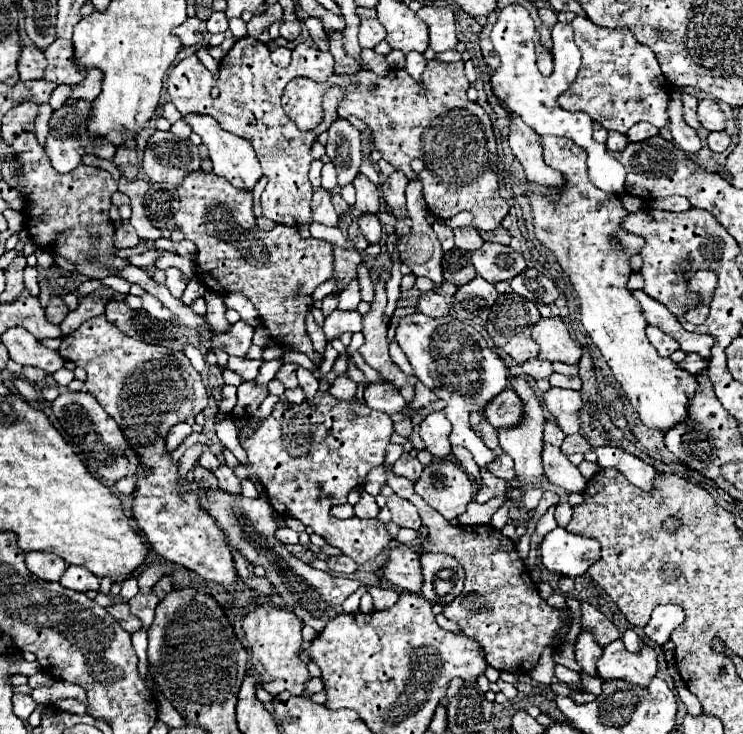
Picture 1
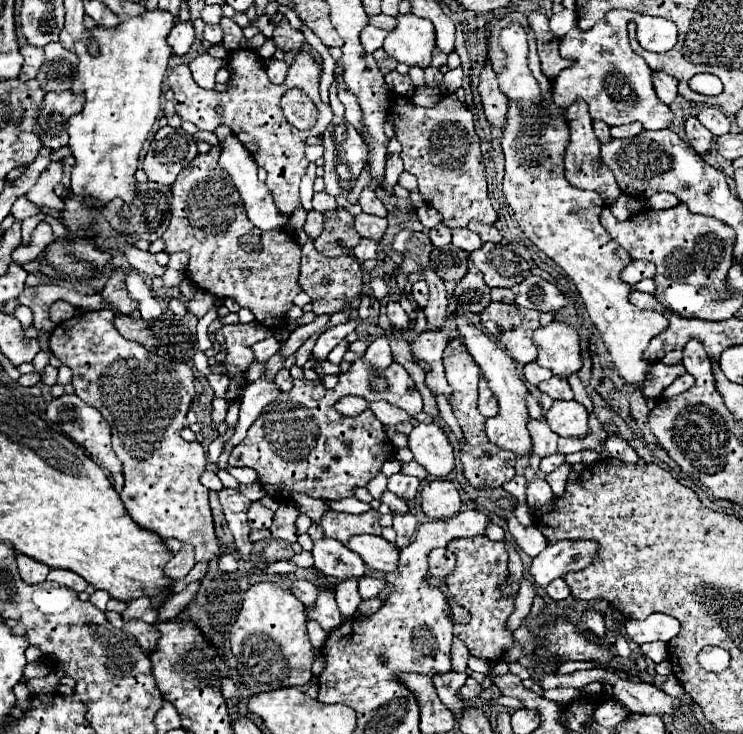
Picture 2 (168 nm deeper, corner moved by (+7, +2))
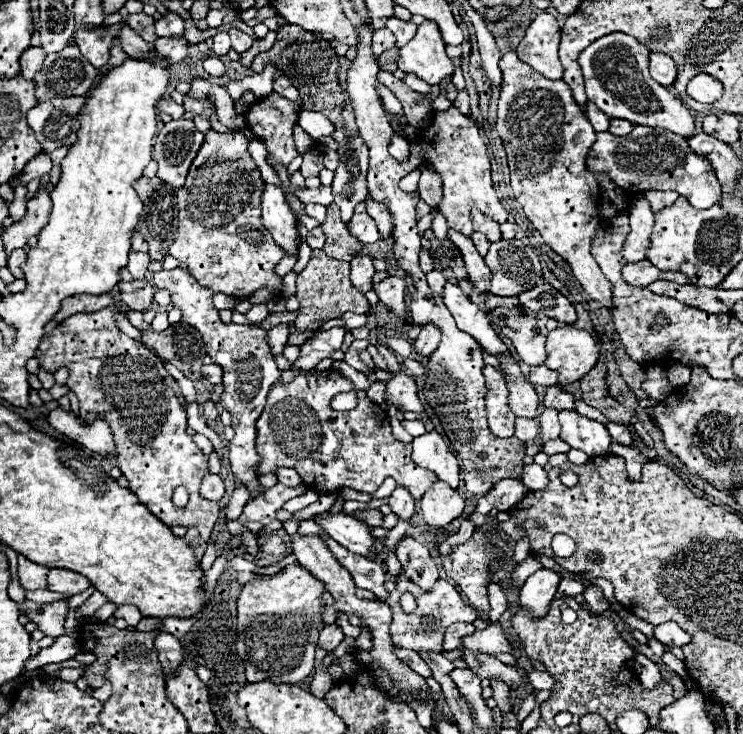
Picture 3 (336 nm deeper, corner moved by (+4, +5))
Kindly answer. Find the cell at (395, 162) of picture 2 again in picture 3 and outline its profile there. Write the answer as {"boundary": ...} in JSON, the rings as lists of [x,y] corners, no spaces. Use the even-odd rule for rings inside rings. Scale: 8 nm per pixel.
{"boundary":[[[394,134],[394,136],[392,136],[392,142],[390,142],[390,154],[392,154],[398,162],[408,160],[408,156],[410,156],[410,144],[408,144],[408,140]]]}

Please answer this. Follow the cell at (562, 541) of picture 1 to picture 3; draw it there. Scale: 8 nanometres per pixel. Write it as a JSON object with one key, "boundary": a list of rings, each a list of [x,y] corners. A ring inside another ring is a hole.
{"boundary":[[[540,568],[536,570],[522,586],[520,590],[520,600],[518,604],[526,610],[530,610],[532,618],[540,618],[548,612],[548,604],[552,602],[556,588],[560,584],[562,576],[554,570]]]}

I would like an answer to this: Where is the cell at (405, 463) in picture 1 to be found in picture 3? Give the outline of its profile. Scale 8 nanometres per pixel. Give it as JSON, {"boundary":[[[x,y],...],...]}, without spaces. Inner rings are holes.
{"boundary":[[[396,486],[388,504],[392,506],[392,512],[398,514],[402,520],[410,518],[416,508],[416,500],[412,498],[412,494],[408,494],[408,490],[404,490],[404,486]]]}

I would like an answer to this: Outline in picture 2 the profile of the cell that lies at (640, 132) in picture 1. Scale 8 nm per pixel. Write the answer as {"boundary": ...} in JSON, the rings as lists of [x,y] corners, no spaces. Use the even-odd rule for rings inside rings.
{"boundary":[[[629,123],[629,125],[619,125],[619,127],[611,127],[611,137],[623,139],[623,137],[633,137],[637,133],[641,133],[643,127],[637,123]]]}

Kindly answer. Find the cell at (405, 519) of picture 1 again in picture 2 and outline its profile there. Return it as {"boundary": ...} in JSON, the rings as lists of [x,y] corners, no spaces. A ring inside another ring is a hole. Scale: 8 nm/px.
{"boundary":[[[407,513],[407,515],[393,515],[393,529],[397,533],[397,541],[395,541],[395,547],[397,549],[403,549],[407,545],[411,545],[411,539],[417,531],[417,517],[413,513]]]}

